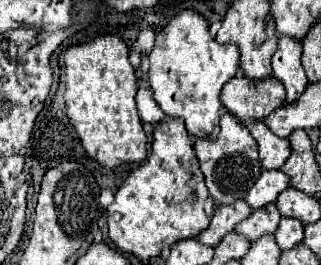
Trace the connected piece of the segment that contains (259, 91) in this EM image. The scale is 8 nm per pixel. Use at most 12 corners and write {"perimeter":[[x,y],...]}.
{"perimeter":[[277,78],[225,84],[221,100],[239,124],[263,122],[285,104]]}

